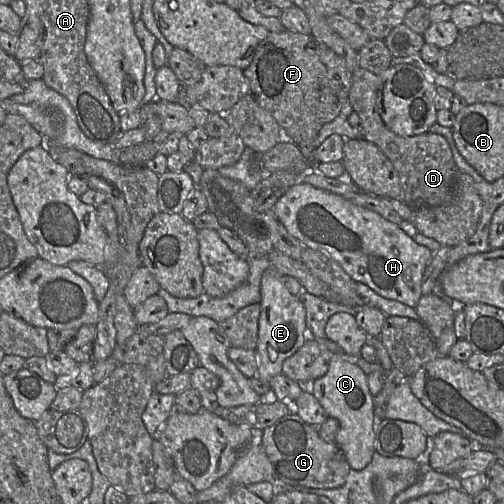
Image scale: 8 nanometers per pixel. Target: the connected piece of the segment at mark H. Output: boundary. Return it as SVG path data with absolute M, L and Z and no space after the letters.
M302 181L290 187L278 199L273 211L279 222L304 247L329 255L354 281L367 285L384 298L397 300L413 308L417 306L422 296L423 275L434 253L416 243L399 225L386 220L374 211L357 206L347 197L316 188Z

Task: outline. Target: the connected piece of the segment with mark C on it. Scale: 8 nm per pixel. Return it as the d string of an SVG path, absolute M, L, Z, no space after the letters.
M333 353L327 373L310 384L310 391L326 414L339 422L335 443L341 449L351 469L362 470L372 460L375 448L376 416L374 397L371 395L367 375L354 359L342 353Z

